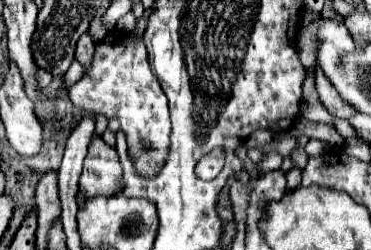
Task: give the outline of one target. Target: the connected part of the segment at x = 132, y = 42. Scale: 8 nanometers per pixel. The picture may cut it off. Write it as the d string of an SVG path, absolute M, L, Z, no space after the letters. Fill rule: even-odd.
M133 31L119 33L111 43L99 43L93 57L93 67L69 89L69 99L75 107L93 113L103 115L105 119L119 119L121 129L129 137L129 151L137 157L137 171L153 179L161 169L167 147L169 147L169 133L171 133L171 121L169 121L169 107L167 97L153 75L147 59L147 49L143 39ZM147 139L151 143L151 149L147 153L139 153L141 141Z

